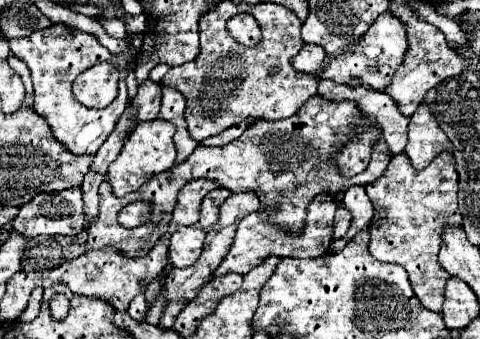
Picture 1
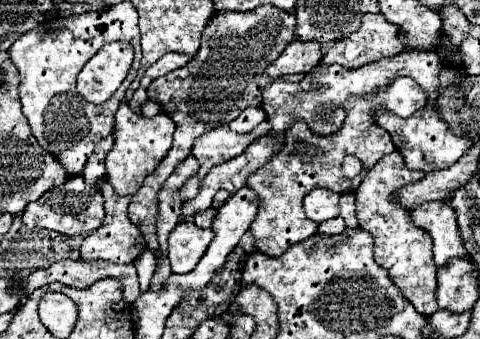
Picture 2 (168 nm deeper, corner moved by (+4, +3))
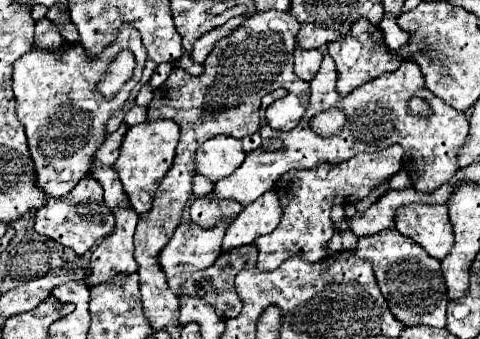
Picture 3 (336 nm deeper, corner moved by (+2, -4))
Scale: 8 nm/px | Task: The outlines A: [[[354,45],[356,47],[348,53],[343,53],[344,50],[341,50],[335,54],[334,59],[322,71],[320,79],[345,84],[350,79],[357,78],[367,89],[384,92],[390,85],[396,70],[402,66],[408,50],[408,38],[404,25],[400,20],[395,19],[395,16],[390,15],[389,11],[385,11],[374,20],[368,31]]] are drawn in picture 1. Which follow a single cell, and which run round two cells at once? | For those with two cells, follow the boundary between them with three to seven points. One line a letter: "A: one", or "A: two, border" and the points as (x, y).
A: one

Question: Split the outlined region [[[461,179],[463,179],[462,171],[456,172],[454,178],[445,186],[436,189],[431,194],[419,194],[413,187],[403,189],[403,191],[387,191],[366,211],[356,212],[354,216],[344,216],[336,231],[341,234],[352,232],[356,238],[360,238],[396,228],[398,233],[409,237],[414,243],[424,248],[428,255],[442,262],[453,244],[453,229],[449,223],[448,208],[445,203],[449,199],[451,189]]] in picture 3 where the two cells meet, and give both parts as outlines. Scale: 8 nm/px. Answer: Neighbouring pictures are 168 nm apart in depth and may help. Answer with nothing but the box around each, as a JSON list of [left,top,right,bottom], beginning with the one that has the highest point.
[[336,171,463,238],[394,203,453,262]]

